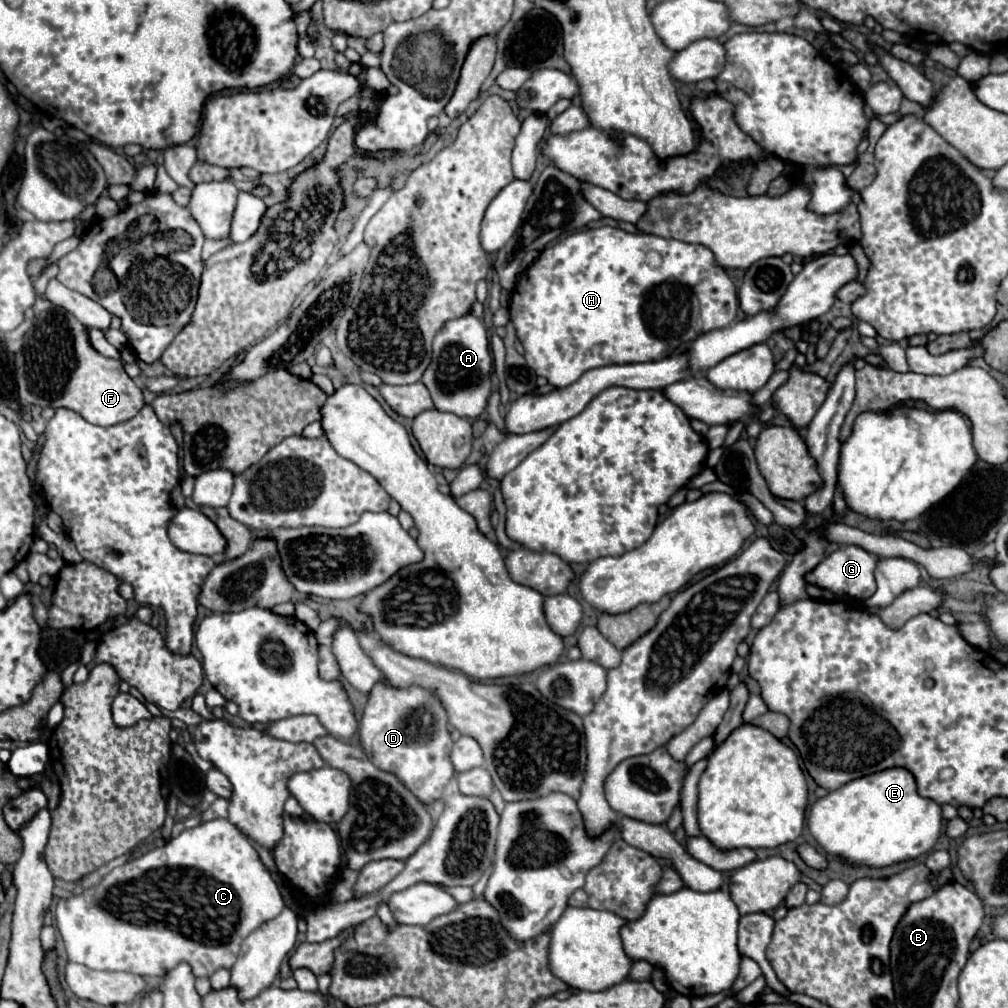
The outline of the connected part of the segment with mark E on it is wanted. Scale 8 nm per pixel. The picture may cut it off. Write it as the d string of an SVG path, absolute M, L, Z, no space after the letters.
M888 768L844 784L816 800L808 818L810 834L826 854L870 868L884 868L926 854L934 848L940 828L940 806L918 794L914 776L904 768Z

